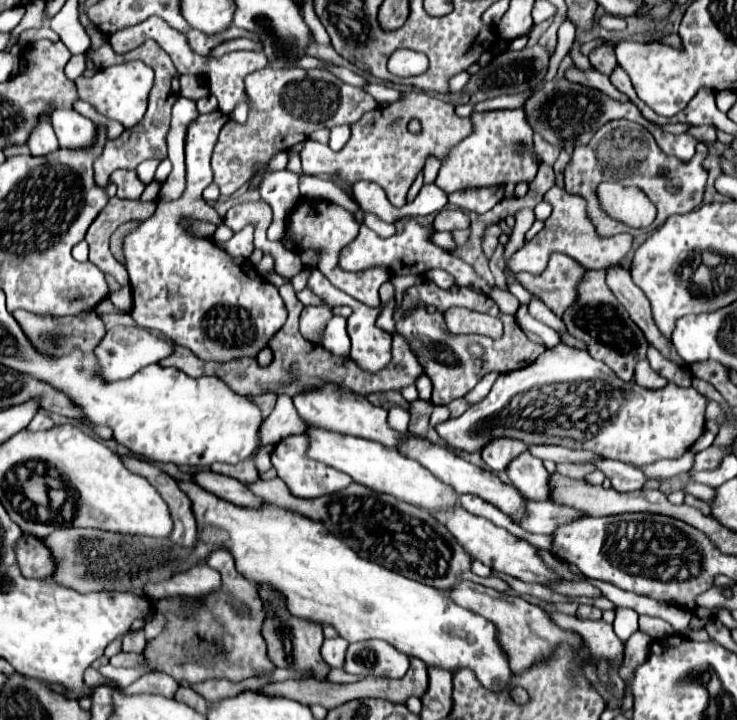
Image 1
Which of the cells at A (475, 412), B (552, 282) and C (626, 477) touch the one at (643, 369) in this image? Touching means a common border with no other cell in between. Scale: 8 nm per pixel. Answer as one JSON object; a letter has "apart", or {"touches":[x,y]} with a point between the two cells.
{"A":{"touches":[650,388]},"B":"apart","C":"apart"}

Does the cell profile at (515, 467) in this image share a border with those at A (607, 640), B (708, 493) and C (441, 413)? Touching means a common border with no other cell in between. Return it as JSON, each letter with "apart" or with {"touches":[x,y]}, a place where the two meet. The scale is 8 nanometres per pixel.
{"A":"apart","B":"apart","C":"apart"}

